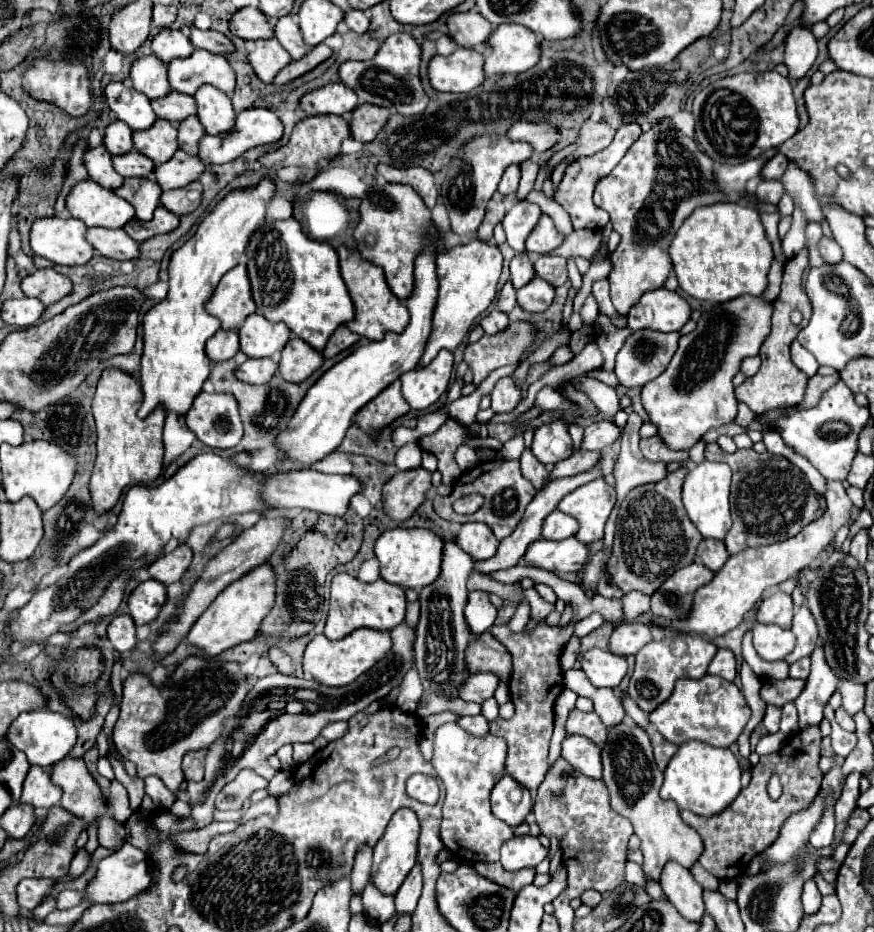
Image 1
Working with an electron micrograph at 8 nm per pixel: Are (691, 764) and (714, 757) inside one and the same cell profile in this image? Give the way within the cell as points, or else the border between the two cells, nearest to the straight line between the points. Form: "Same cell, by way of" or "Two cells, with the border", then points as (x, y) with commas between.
Same cell, by way of (701, 765)

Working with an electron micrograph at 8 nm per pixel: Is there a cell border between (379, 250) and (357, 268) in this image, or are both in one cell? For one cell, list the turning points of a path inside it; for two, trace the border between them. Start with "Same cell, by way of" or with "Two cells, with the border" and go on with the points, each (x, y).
Two cells, with the border (351, 250), (364, 260), (380, 266), (384, 271), (390, 290), (404, 302)

